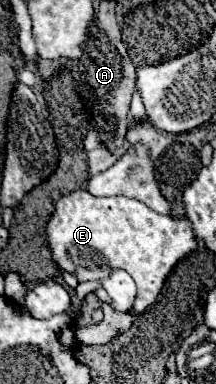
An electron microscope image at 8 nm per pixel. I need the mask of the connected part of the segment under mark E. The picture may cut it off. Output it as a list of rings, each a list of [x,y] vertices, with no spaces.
[[[86,189],[64,195],[46,227],[54,261],[80,281],[100,281],[112,269],[124,269],[138,285],[132,313],[142,315],[162,291],[172,267],[196,249],[192,223],[182,217],[166,217],[130,197],[94,197]]]

